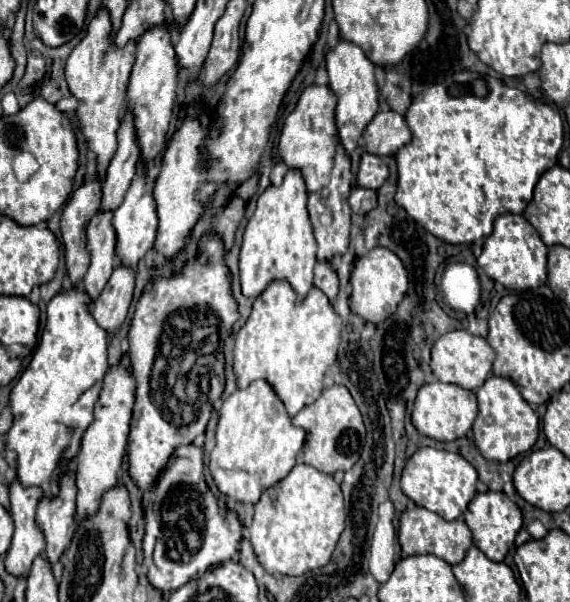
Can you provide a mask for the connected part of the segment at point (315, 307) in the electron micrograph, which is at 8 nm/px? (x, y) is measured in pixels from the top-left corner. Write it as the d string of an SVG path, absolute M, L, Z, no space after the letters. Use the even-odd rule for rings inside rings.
M271 282L267 290L255 298L247 324L235 336L233 372L237 386L247 388L255 380L269 382L293 418L301 408L321 396L323 376L327 366L337 358L339 340L341 318L321 290L311 288L305 302L297 304L293 288L287 282Z

